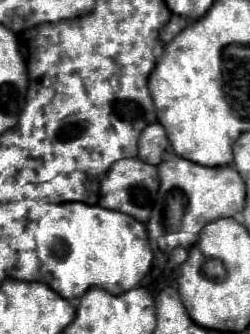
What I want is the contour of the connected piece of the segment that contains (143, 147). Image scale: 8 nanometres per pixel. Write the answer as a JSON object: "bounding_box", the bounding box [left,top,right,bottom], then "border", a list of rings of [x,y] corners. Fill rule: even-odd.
{"bounding_box":[138,123,168,165],"border":[[[160,123],[148,125],[138,139],[138,157],[150,165],[162,161],[162,153],[168,149],[168,137]]]}

